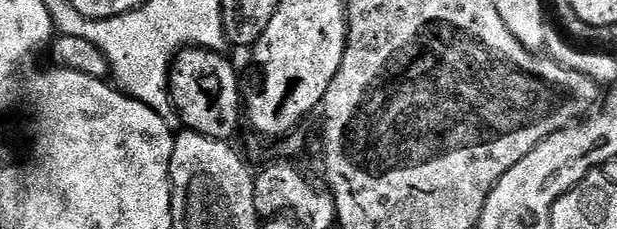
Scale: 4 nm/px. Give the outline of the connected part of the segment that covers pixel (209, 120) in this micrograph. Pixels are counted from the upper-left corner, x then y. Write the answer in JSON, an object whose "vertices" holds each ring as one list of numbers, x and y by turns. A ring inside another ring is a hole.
{"vertices":[[199,47,177,52,169,70,169,100,183,128,228,141,242,121,242,87,233,65,224,57,221,52]]}

